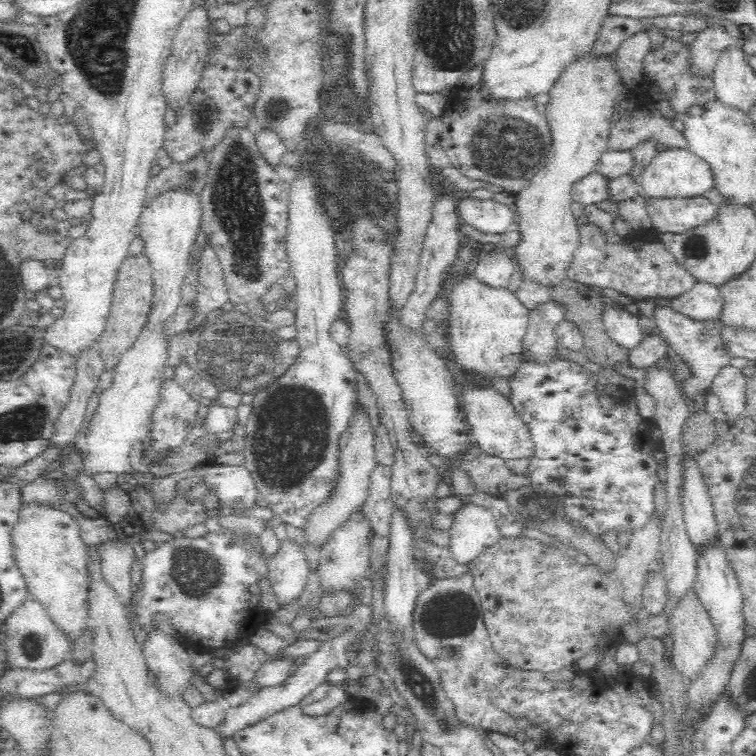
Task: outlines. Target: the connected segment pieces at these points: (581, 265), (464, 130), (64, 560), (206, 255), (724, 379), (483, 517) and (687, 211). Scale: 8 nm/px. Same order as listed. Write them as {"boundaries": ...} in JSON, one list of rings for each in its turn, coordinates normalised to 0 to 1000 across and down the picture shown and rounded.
{"boundaries":[[[[779,295],[775,298],[767,298],[767,312],[767,323],[759,332],[754,347],[745,357],[753,378],[767,373],[776,378],[788,377],[795,382],[811,381],[824,389],[836,392],[839,396],[864,396],[868,392],[878,392],[881,394],[899,392],[901,389],[910,386],[910,384],[915,381],[915,377],[922,372],[921,366],[915,364],[914,360],[910,360],[894,347],[894,343],[885,335],[885,332],[878,331],[872,323],[856,317],[856,315],[853,315],[853,308],[848,308],[847,312],[833,310],[827,315],[827,319],[823,320],[823,323],[808,323],[799,316],[799,308],[794,302]]],[[[640,104],[620,116],[606,114],[591,131],[591,142],[585,153],[587,169],[578,184],[582,185],[597,217],[614,233],[643,241],[680,258],[698,249],[702,235],[720,217],[718,209],[729,192],[729,177],[722,157],[709,147],[710,135],[704,126],[677,131],[656,128],[649,123],[651,118],[643,115]]],[[[48,663],[28,667],[25,675],[25,687],[13,702],[15,729],[26,755],[30,757],[36,767],[37,780],[58,807],[69,816],[69,820],[77,825],[79,832],[85,832],[90,841],[101,847],[108,840],[110,825],[115,813],[115,763],[112,750],[112,728],[115,720],[106,712],[106,694],[94,680],[66,671]]],[[[272,324],[262,344],[257,344],[261,357],[261,390],[253,402],[254,423],[245,439],[257,443],[271,437],[278,413],[303,406],[303,386],[295,372],[295,354],[286,335]]],[[[963,481],[954,484],[939,505],[939,517],[954,532],[954,542],[960,545],[963,558],[971,561],[976,550],[984,548],[984,513],[988,500],[979,488]]],[[[611,664],[597,681],[594,728],[608,747],[619,746],[663,712],[652,677],[647,673]]],[[[930,258],[906,261],[857,261],[853,274],[861,302],[873,307],[898,308],[939,291],[951,272]]]]}

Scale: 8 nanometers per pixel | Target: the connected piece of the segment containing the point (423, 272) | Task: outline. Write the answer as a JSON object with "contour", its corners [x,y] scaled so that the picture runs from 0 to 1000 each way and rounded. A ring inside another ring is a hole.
{"contour":[[[593,257],[577,261],[573,265],[571,291],[565,299],[557,332],[553,339],[552,360],[546,382],[541,393],[532,405],[533,426],[544,434],[557,435],[562,423],[567,405],[585,385],[585,370],[582,364],[589,354],[602,345],[608,325],[608,306],[604,295],[606,286],[602,280],[602,261]]]}

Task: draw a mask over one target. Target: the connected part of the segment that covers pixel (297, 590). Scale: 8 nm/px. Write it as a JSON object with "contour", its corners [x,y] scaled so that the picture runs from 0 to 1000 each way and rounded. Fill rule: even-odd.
{"contour":[[[372,710],[370,730],[353,742],[352,759],[370,806],[392,802],[405,780],[410,758],[407,741],[394,721]]]}

